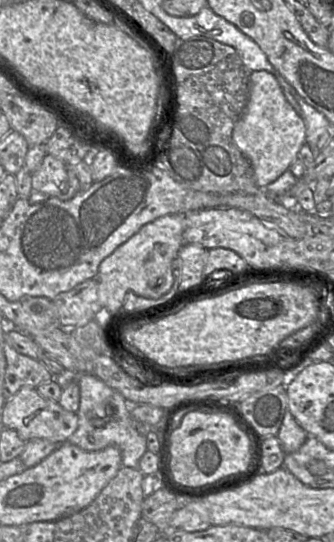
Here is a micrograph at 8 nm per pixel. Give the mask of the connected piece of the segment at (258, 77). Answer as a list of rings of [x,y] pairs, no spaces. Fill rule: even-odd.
[[[264,70],[251,72],[248,101],[233,128],[232,139],[249,160],[259,189],[264,189],[287,171],[306,143],[306,124],[286,100],[283,89],[271,73]]]

